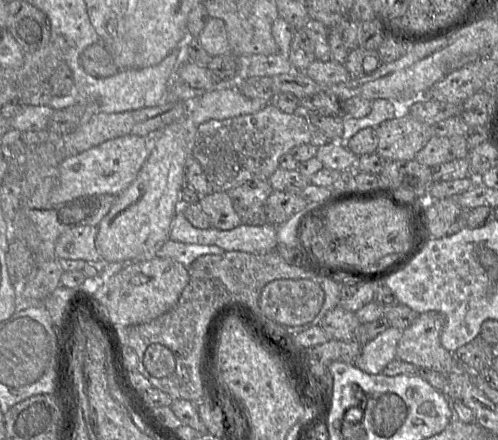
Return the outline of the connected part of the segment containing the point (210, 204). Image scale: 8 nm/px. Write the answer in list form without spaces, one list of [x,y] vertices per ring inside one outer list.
[[[212,191],[198,201],[211,227],[230,230],[241,224],[227,191]]]

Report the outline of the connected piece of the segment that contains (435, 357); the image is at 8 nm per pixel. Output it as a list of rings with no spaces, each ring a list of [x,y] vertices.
[[[438,312],[418,314],[414,322],[402,330],[396,357],[420,368],[449,374],[460,366],[455,355],[440,343],[444,317]]]

